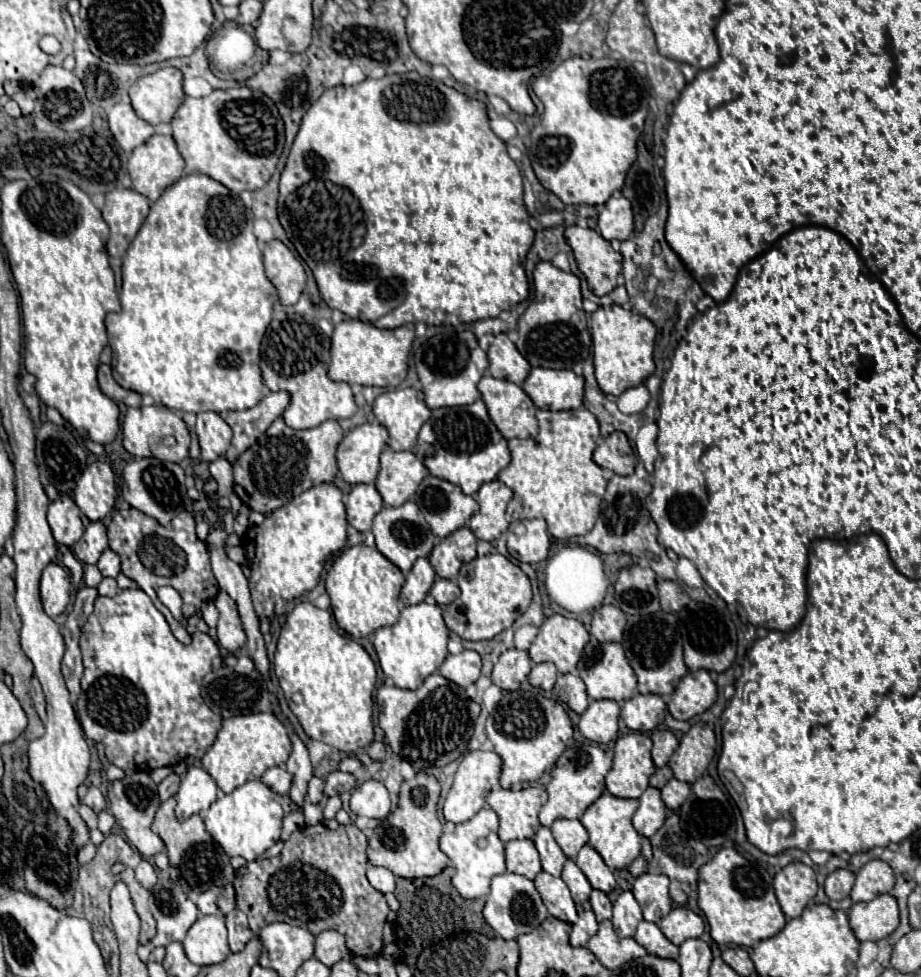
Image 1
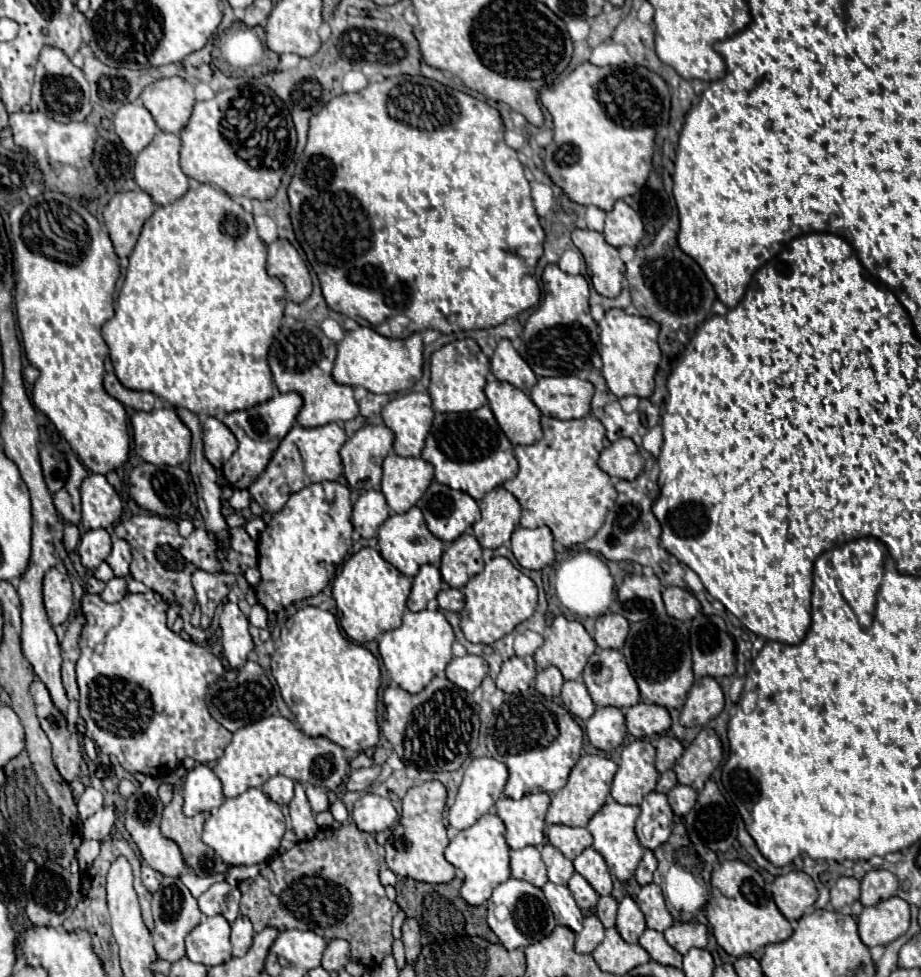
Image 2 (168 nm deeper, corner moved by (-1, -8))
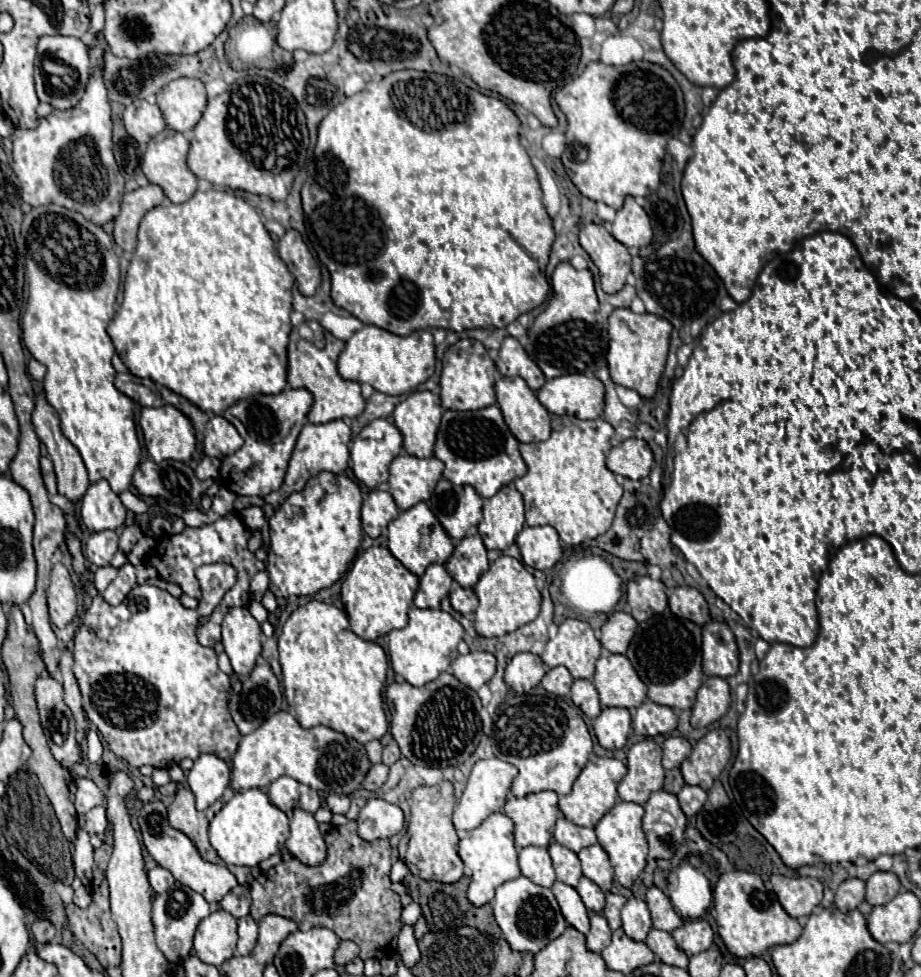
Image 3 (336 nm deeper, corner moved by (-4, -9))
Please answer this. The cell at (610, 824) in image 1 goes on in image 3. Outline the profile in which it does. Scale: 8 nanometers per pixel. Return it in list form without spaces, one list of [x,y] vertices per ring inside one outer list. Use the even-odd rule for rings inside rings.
[[[620,801],[616,803],[600,821],[598,825],[594,827],[596,829],[596,837],[598,837],[598,843],[604,847],[604,851],[608,853],[610,857],[610,863],[614,867],[614,875],[618,879],[620,885],[624,887],[632,887],[632,883],[638,879],[640,871],[644,869],[646,865],[646,855],[648,855],[648,843],[646,843],[646,837],[642,833],[642,815],[644,815],[644,809],[636,803],[626,803],[626,801]]]

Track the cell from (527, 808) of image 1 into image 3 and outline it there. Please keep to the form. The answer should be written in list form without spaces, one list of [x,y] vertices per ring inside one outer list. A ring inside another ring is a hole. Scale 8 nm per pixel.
[[[540,791],[522,799],[510,795],[504,813],[514,821],[516,847],[548,847],[558,811],[558,795],[554,791]]]

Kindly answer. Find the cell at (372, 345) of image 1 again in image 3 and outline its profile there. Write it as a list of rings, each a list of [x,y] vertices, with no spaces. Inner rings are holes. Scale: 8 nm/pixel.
[[[364,325],[356,331],[338,357],[338,373],[342,379],[368,383],[386,395],[404,395],[414,391],[434,373],[434,365],[434,341],[429,330],[414,331],[408,337],[400,337],[374,325]]]

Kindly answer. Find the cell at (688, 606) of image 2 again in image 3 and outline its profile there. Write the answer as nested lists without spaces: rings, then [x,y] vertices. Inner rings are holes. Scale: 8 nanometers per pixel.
[[[680,585],[680,587],[670,589],[668,605],[676,617],[692,619],[692,623],[696,623],[696,625],[704,625],[710,621],[708,605],[706,605],[702,593],[694,587]]]

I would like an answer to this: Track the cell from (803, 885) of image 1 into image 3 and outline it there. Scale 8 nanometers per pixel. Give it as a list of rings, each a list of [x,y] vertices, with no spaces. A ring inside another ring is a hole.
[[[772,875],[770,883],[778,895],[780,905],[794,919],[810,915],[812,909],[822,901],[822,883],[814,877]]]

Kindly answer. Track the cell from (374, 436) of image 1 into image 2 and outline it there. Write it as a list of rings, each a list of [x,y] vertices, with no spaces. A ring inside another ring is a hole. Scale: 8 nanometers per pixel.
[[[363,426],[341,448],[345,478],[355,490],[381,488],[381,464],[393,450],[393,432],[381,426]]]

